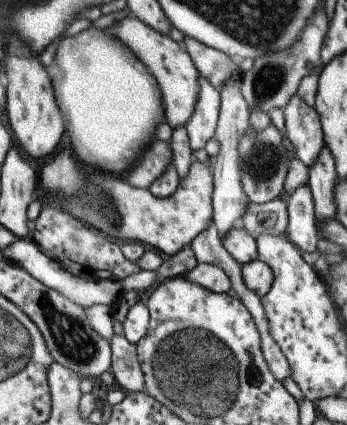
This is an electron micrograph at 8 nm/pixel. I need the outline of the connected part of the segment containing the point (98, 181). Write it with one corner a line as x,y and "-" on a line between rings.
69,152
58,153
55,158
51,156
43,161
37,184
40,188
26,208
29,220
38,217
43,204
55,205
61,212
79,220
85,228
99,230
114,242
130,239
147,242
167,256
190,246
191,240
209,226
212,218
212,172
206,164
194,158
187,174
178,178
175,192
167,198
155,198
148,188
135,188
121,175
113,178
111,174
87,174
75,164

